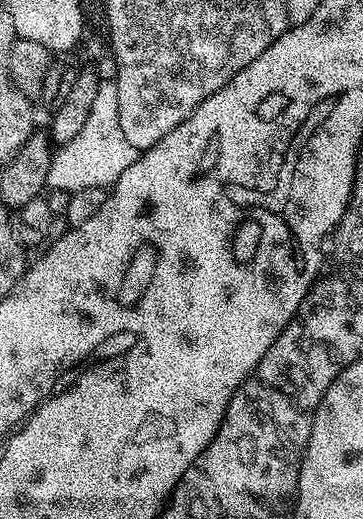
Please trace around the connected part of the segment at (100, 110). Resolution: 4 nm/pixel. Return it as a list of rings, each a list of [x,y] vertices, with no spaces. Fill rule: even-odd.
[[[101,82],[98,97],[94,97],[94,106],[90,109],[90,117],[86,117],[86,125],[78,132],[78,137],[69,143],[61,143],[55,148],[60,154],[60,159],[54,155],[50,161],[48,174],[48,187],[51,190],[71,193],[82,189],[102,187],[111,188],[112,184],[130,169],[128,159],[135,161],[138,152],[134,145],[128,147],[125,135],[120,135],[122,125],[118,121],[118,89],[115,82]]]

